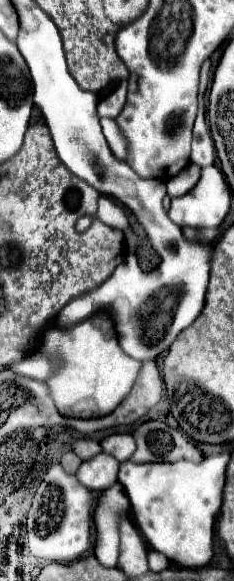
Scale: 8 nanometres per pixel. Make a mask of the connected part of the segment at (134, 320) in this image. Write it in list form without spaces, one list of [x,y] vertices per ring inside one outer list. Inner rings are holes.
[[[34,95],[36,107],[42,111],[44,121],[50,129],[54,149],[60,161],[88,185],[92,185],[102,195],[110,195],[122,205],[126,205],[140,225],[146,229],[152,249],[160,255],[160,265],[150,273],[114,273],[96,289],[72,299],[58,315],[56,325],[70,327],[76,321],[90,317],[94,311],[110,309],[116,323],[122,349],[138,359],[156,359],[166,351],[180,331],[190,327],[204,307],[204,293],[208,287],[210,261],[214,255],[212,245],[198,241],[188,241],[180,227],[166,217],[164,207],[160,207],[160,197],[166,195],[166,185],[160,179],[138,177],[128,163],[116,159],[102,135],[100,117],[96,113],[98,95]]]

